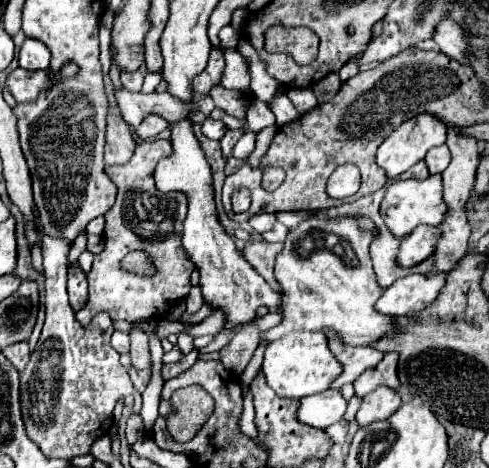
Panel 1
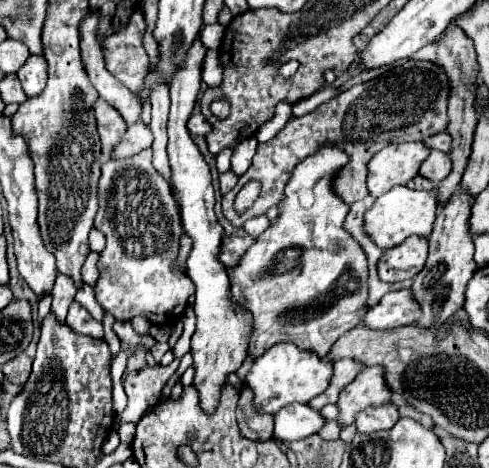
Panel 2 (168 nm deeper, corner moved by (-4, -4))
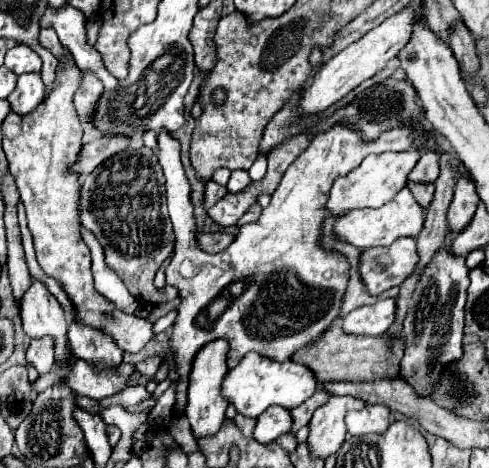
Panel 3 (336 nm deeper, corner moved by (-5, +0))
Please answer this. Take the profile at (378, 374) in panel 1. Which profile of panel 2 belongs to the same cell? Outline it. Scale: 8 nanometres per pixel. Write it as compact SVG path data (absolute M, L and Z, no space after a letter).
M370 366L364 372L360 372L350 386L340 392L338 406L340 406L340 426L348 426L354 422L356 414L364 410L370 404L386 404L390 402L392 392L386 388L386 378L382 376L382 368Z

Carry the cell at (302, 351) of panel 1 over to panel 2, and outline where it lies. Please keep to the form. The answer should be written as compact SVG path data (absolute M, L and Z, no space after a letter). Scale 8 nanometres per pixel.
M278 342L268 348L252 366L246 376L246 384L254 390L254 404L260 412L280 412L286 404L308 404L314 396L324 392L334 374L334 364L320 358L316 352L306 352L292 342Z

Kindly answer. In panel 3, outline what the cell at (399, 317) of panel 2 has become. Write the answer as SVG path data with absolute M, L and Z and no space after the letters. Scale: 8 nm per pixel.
M379 300L371 306L351 310L343 318L343 332L357 336L381 336L395 320L395 300Z

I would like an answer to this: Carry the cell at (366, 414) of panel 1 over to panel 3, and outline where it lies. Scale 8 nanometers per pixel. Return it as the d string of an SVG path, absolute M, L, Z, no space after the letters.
M367 404L359 412L349 412L345 424L351 436L361 436L371 432L383 434L383 430L387 430L391 424L391 410L381 404Z

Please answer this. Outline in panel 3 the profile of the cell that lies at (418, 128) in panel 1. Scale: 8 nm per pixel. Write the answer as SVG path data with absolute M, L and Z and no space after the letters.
M409 150L409 152L383 152L383 154L369 154L359 168L355 168L347 176L339 176L331 188L329 200L325 204L325 210L329 210L331 216L339 218L351 210L357 208L379 208L387 200L395 196L405 186L407 174L413 170L417 160L421 158L419 152Z

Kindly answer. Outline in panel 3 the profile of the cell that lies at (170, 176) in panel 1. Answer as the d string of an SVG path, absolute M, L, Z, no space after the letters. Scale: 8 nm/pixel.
M225 340L209 342L195 356L193 370L191 370L191 376L189 376L189 402L187 402L185 414L189 418L193 436L197 440L207 438L207 436L215 436L219 432L219 428L223 426L227 402L223 400L223 396L219 392L221 392L221 382L223 382L225 372L227 372L225 358L227 358L227 342Z

